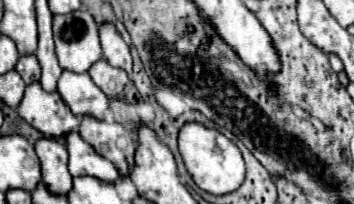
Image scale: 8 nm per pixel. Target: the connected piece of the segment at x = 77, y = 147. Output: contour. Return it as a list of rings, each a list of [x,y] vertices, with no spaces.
[[[76,130],[66,136],[66,148],[70,154],[68,170],[72,176],[94,176],[108,184],[118,184],[122,180],[118,168],[84,142]]]

